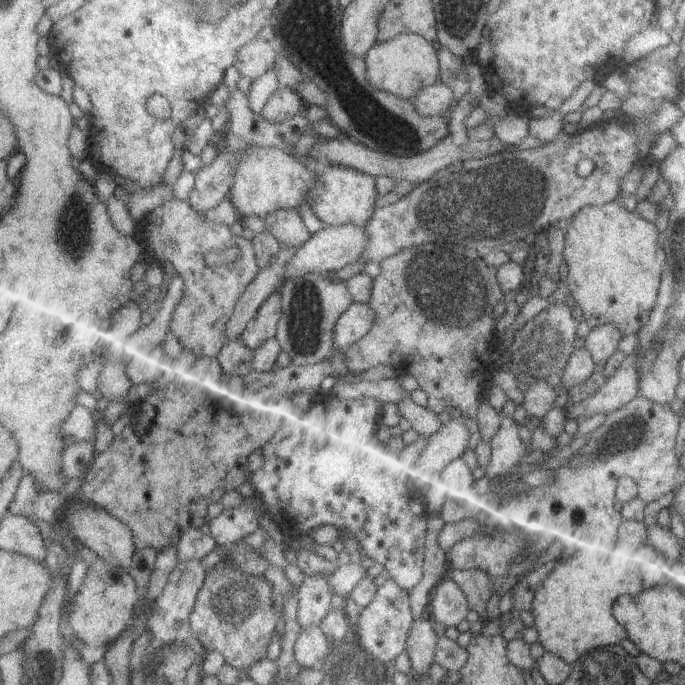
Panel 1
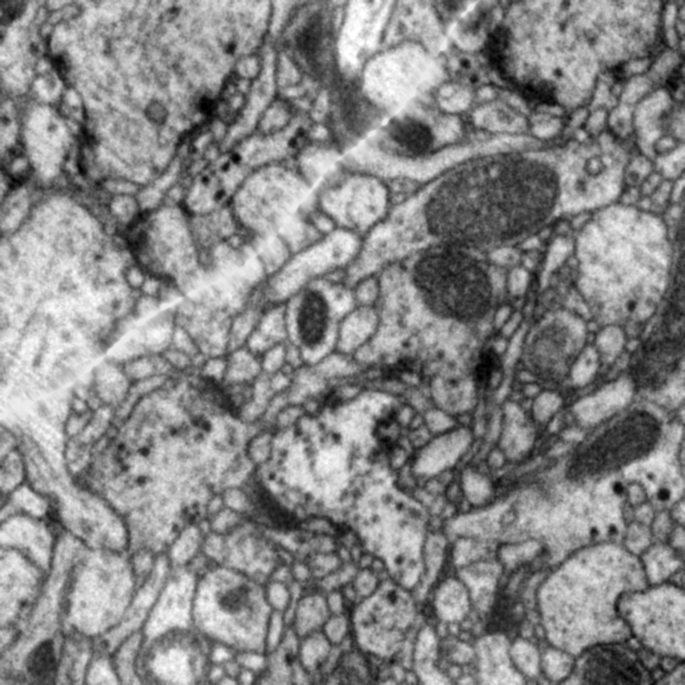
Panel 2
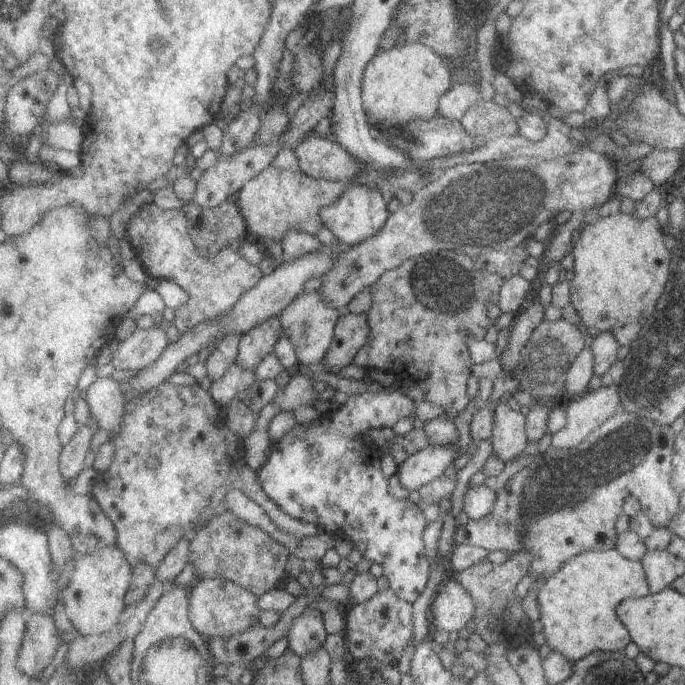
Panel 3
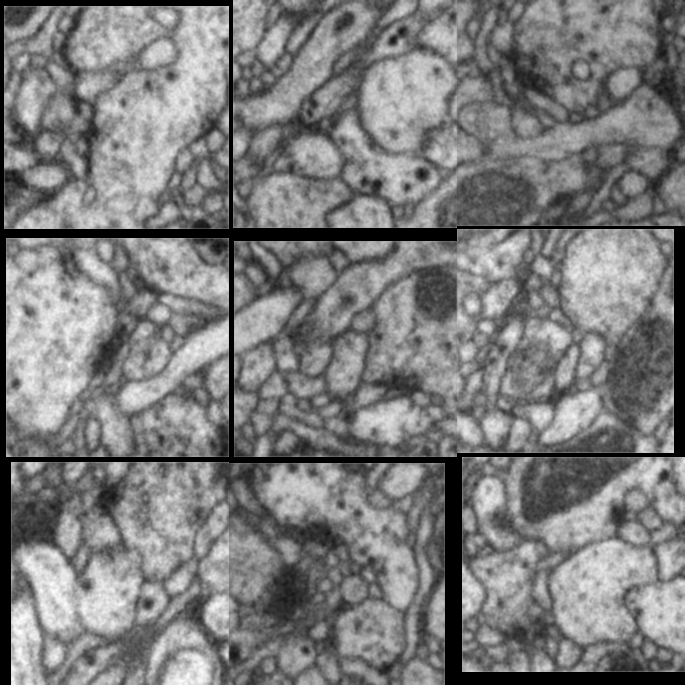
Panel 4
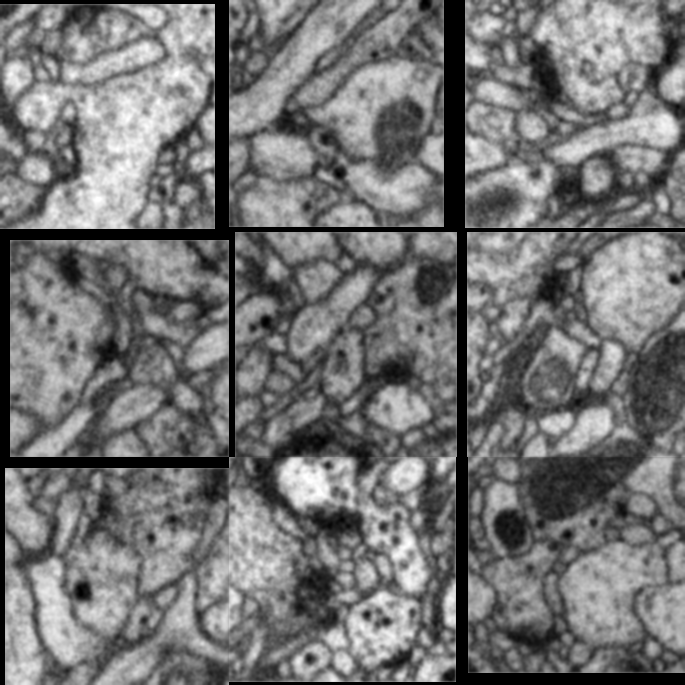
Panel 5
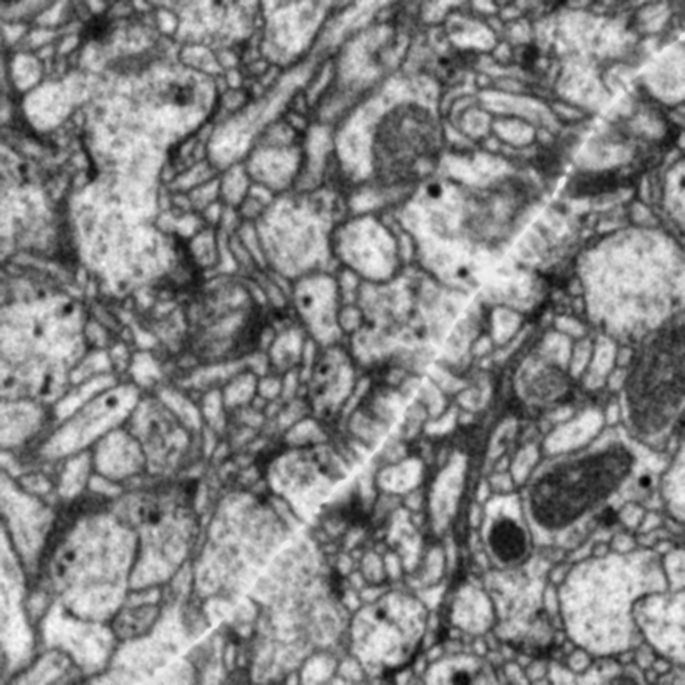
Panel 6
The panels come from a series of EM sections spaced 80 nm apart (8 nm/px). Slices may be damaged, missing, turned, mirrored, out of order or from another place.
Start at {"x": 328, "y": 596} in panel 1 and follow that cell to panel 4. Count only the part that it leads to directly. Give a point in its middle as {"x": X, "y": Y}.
{"x": 296, "y": 655}

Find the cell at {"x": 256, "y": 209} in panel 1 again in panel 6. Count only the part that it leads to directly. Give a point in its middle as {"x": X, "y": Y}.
{"x": 295, "y": 231}

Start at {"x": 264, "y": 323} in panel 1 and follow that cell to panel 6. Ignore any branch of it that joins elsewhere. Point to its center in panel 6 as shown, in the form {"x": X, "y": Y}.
{"x": 242, "y": 391}

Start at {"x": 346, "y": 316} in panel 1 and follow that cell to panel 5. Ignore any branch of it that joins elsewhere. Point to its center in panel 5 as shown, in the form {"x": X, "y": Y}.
{"x": 345, "y": 371}

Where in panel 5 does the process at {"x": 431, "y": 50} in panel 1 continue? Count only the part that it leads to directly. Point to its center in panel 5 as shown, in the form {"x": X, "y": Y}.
{"x": 386, "y": 109}

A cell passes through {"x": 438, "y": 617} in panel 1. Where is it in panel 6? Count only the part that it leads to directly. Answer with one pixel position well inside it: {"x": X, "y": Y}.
{"x": 472, "y": 611}

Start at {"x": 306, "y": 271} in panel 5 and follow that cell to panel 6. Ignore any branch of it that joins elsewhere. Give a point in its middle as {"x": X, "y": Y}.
{"x": 318, "y": 300}

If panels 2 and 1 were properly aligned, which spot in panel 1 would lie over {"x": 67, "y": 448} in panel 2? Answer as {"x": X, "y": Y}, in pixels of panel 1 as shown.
{"x": 67, "y": 454}

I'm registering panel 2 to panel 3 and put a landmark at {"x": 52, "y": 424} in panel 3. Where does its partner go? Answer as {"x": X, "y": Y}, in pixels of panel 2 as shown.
{"x": 57, "y": 420}

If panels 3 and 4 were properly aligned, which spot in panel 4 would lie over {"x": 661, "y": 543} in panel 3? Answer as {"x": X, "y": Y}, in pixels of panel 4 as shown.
{"x": 666, "y": 530}

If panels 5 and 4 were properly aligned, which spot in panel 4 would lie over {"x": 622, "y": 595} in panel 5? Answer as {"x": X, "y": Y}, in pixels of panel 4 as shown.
{"x": 616, "y": 594}

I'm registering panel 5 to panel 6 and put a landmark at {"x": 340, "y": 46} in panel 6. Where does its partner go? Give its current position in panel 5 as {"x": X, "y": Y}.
{"x": 331, "y": 39}

